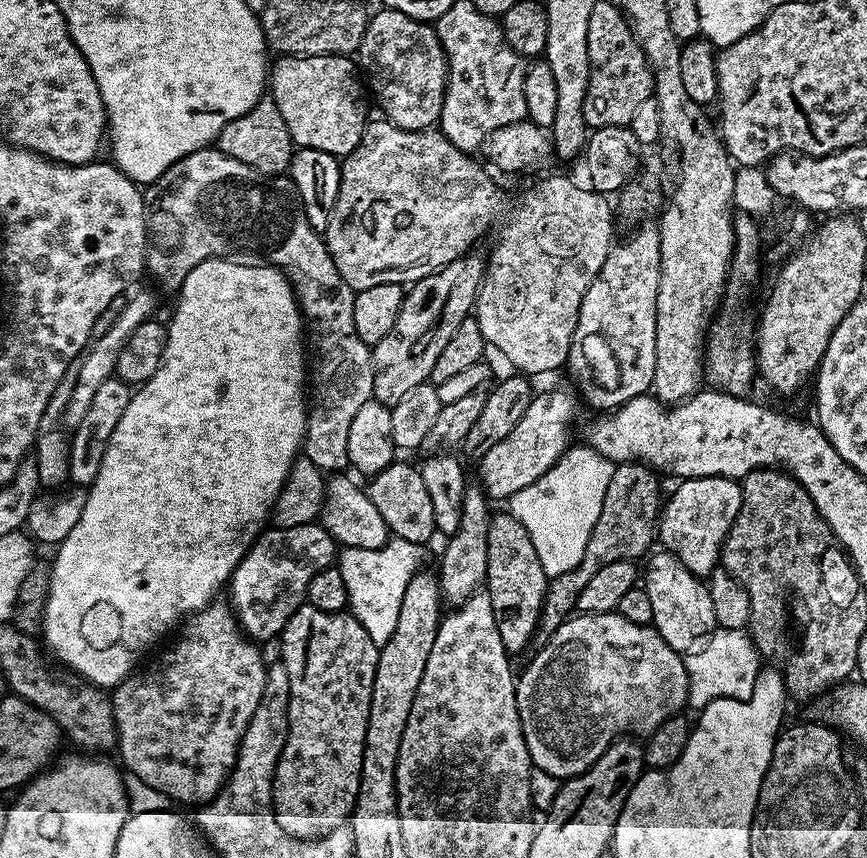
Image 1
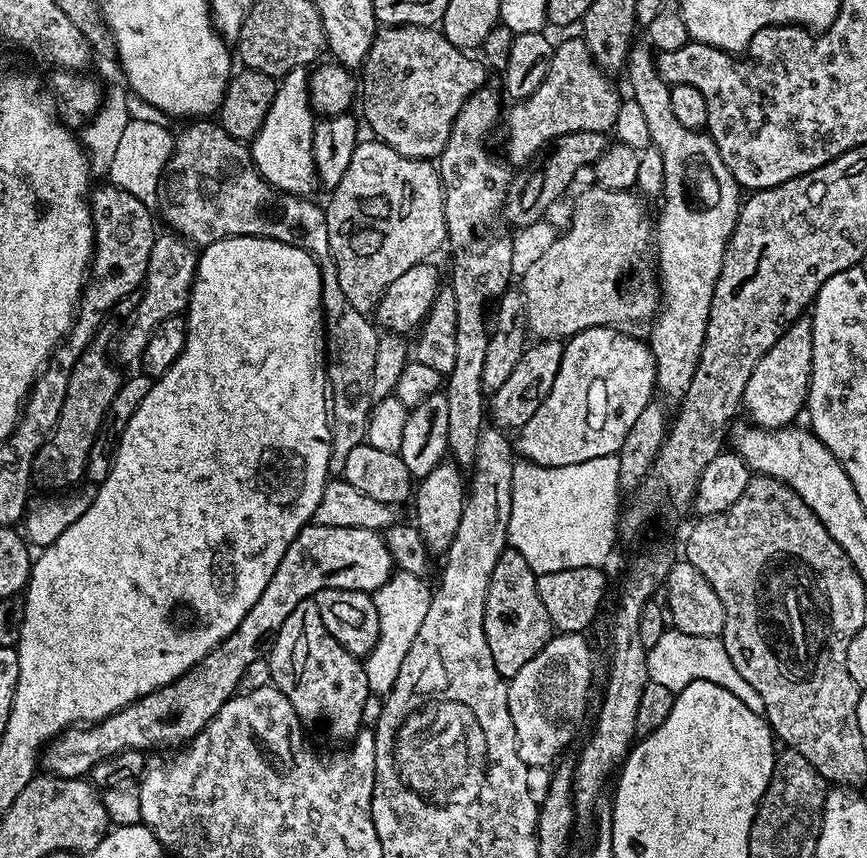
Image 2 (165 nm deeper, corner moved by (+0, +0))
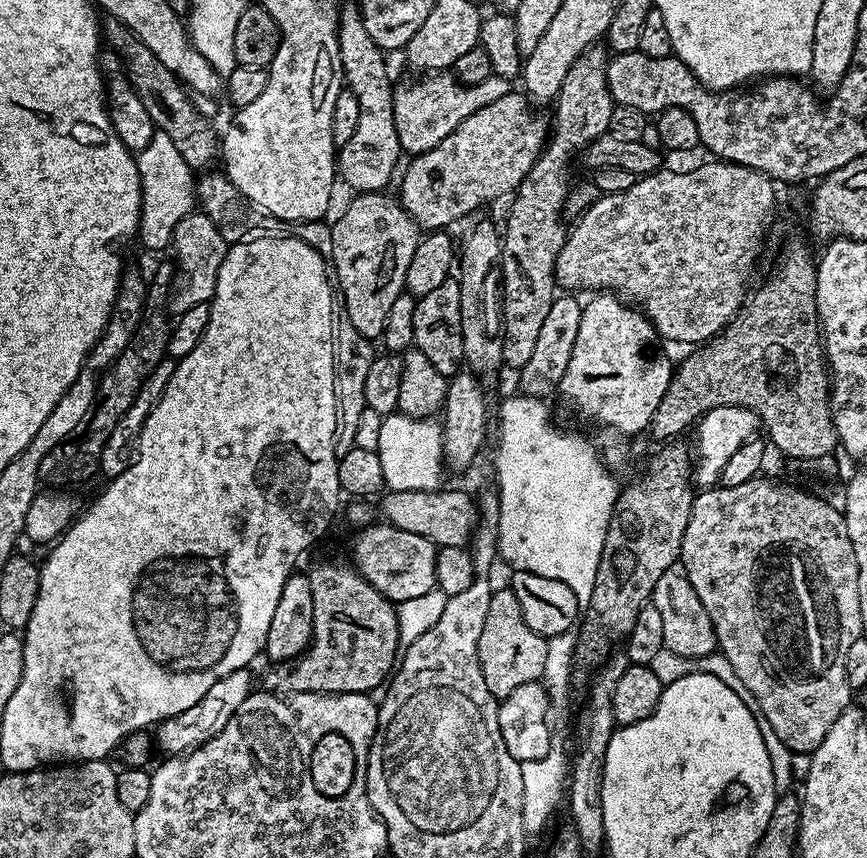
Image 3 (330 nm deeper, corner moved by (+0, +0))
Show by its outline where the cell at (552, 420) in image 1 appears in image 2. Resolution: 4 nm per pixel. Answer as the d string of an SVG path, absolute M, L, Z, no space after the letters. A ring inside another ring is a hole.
M612 326L587 328L567 337L550 394L534 418L518 430L514 448L525 461L543 468L574 466L590 458L617 455L638 414L648 412L656 386L651 347Z

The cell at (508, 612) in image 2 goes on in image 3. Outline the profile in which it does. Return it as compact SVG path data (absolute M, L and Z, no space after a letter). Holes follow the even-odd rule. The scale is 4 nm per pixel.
M497 587L490 598L490 610L486 610L486 622L482 626L482 638L478 638L478 654L488 689L497 698L514 694L518 686L535 684L546 670L548 640L539 636L522 618L522 606L511 587Z

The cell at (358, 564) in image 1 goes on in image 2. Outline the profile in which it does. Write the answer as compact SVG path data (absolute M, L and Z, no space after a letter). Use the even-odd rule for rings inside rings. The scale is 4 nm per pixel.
M393 571L392 576L374 594L376 609L378 610L378 626L380 637L374 650L363 661L368 679L369 693L378 694L377 697L387 696L398 678L398 670L402 670L402 662L414 642L418 638L418 629L422 626L422 618L426 618L426 610L430 610L432 592L424 585L425 581L419 576Z

